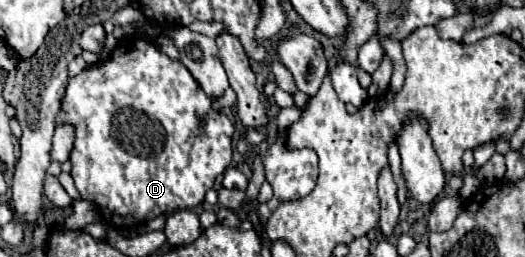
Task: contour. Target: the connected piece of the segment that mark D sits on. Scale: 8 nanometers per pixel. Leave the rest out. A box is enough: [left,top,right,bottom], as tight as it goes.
[57,38,235,226]

